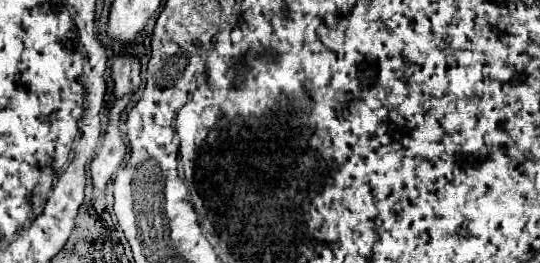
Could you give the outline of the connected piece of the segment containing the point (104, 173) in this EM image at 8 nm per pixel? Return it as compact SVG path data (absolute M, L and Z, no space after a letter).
M130 94L126 98L114 100L114 106L109 111L109 124L102 147L90 165L93 185L102 191L107 189L110 177L118 171L127 154L119 126L122 110L130 100Z

